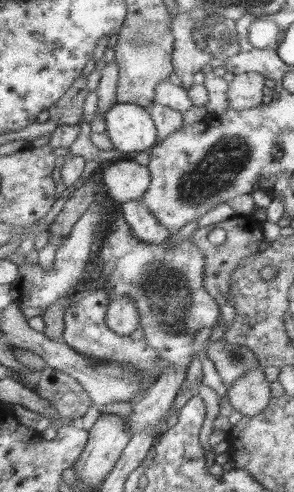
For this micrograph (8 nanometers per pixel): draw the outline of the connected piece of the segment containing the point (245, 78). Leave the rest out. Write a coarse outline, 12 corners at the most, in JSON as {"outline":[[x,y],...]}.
{"outline":[[236,74],[229,83],[230,109],[262,103],[265,76]]}

